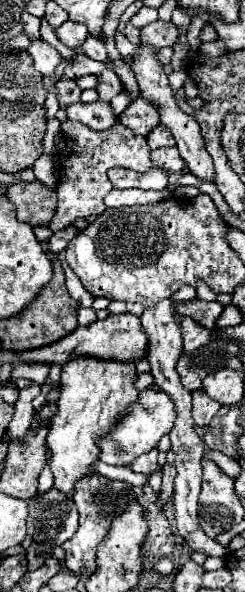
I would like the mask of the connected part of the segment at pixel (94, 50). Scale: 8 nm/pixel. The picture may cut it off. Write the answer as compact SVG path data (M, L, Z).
M88 33L88 37L84 39L84 45L82 45L82 51L84 51L88 57L92 57L92 59L104 63L110 71L114 71L114 63L108 59L108 51L106 51L106 45L104 45L102 39L96 39L94 35Z

